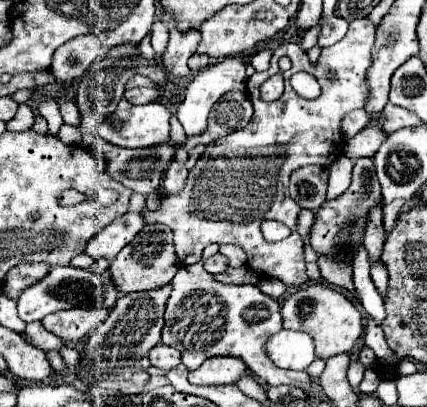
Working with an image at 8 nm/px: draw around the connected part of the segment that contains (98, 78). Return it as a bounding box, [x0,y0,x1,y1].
[77,44,169,134]

